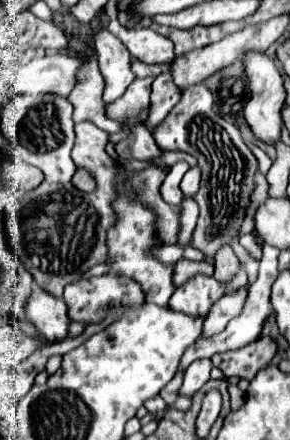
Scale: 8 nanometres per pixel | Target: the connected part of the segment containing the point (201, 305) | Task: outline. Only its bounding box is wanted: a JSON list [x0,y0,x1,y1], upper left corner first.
[169,269,247,315]

